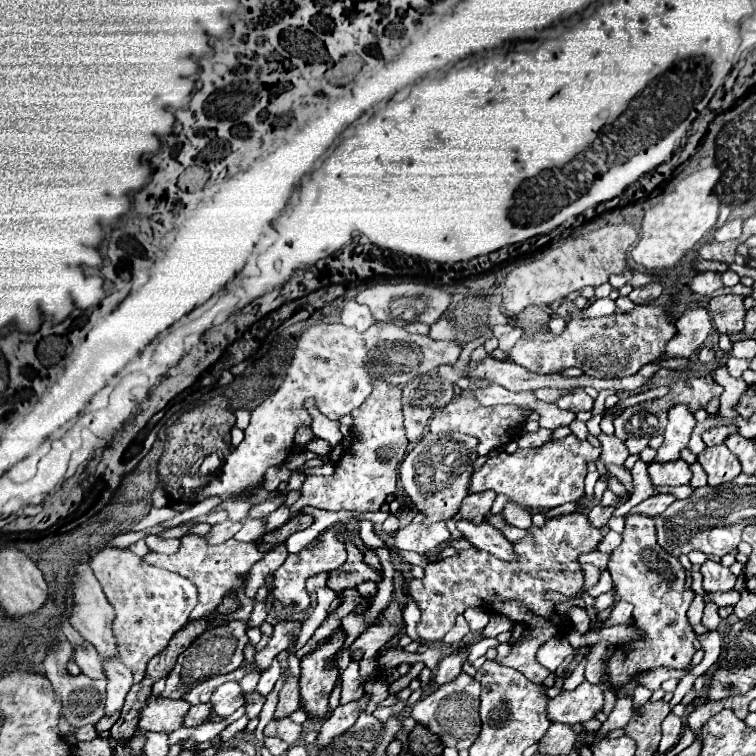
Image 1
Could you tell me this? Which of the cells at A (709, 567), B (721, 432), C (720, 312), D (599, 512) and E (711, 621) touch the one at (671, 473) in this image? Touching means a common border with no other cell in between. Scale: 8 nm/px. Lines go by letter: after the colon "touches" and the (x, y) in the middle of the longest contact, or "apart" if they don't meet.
A: apart
B: apart
C: apart
D: apart
E: apart

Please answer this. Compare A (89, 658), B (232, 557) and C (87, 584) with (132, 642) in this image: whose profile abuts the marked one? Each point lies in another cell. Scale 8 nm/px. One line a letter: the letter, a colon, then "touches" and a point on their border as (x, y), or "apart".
A: apart
B: touches (182, 576)
C: touches (109, 603)

